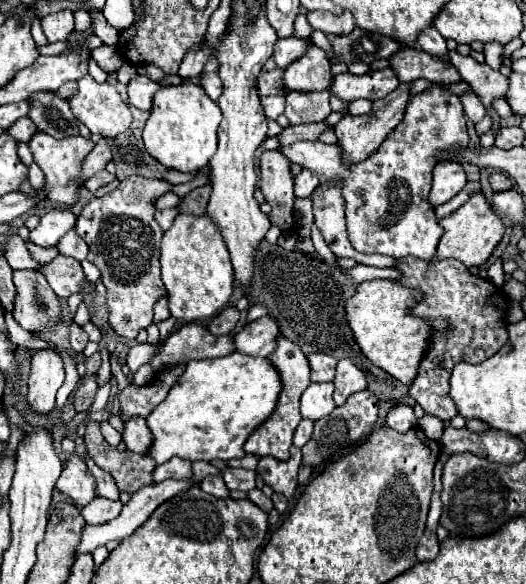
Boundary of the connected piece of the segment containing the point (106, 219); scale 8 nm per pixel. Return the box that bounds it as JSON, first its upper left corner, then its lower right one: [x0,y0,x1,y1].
[76,178,170,340]

